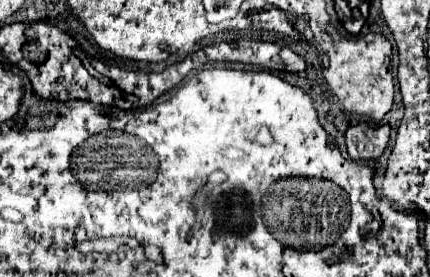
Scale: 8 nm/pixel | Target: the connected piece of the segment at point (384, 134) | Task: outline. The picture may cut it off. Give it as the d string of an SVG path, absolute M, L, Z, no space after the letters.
M364 122L348 128L345 141L349 157L354 160L376 159L386 150L390 126L366 126Z

